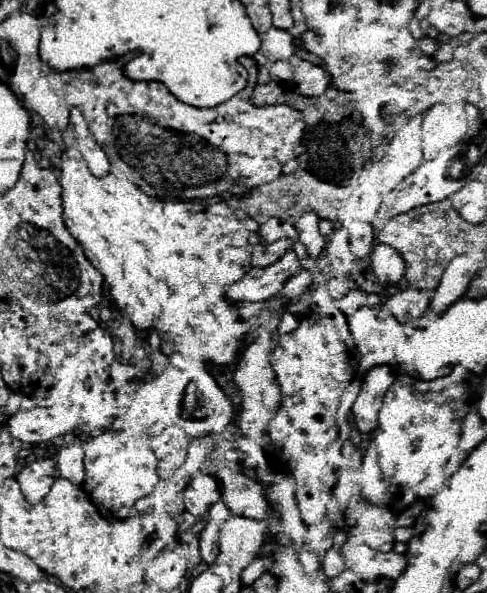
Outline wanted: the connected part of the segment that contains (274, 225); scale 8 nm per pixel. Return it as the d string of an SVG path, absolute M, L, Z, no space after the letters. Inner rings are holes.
M268 218L260 224L262 228L262 234L264 234L264 240L266 242L274 242L274 240L280 240L284 236L284 230L282 230L282 224L276 220L276 218Z

